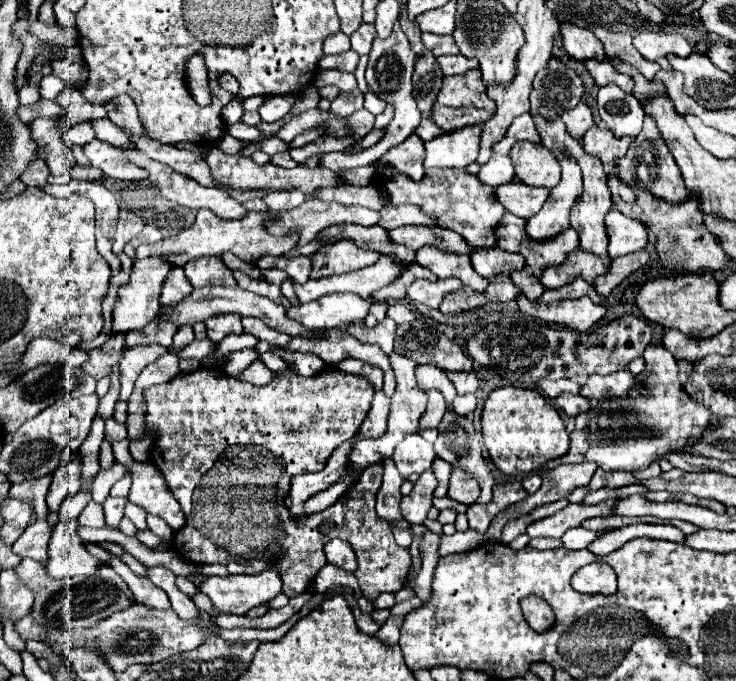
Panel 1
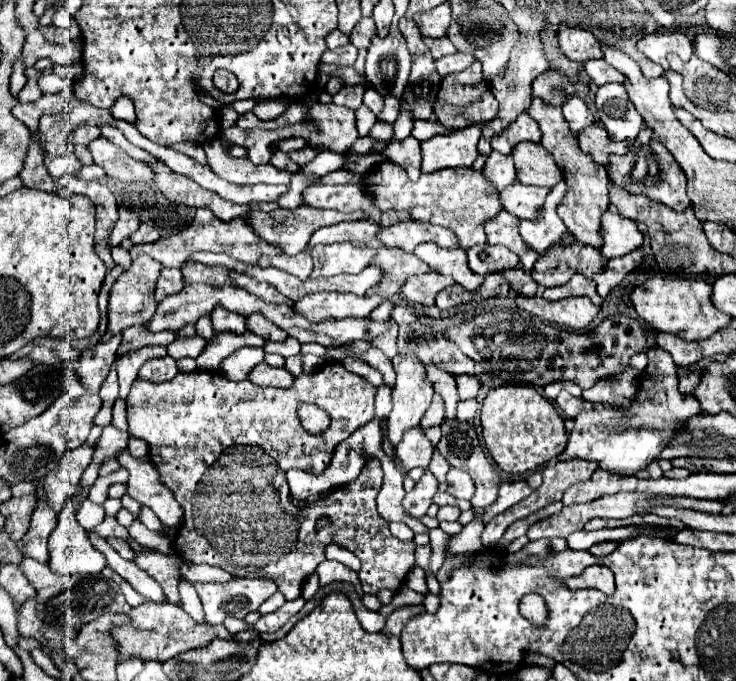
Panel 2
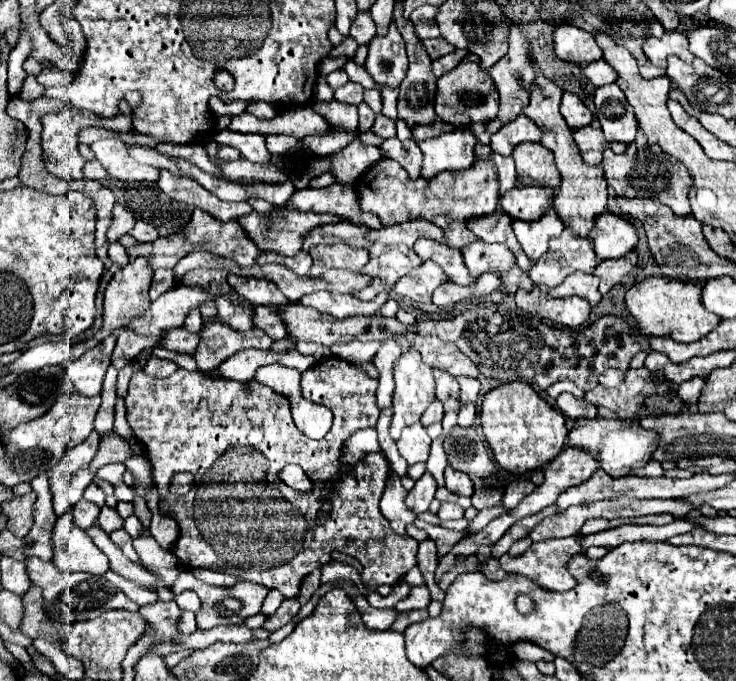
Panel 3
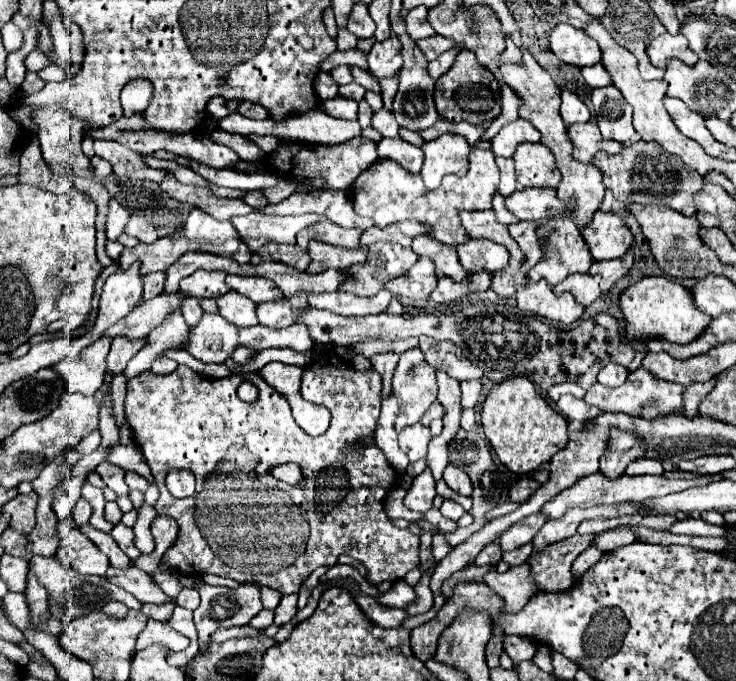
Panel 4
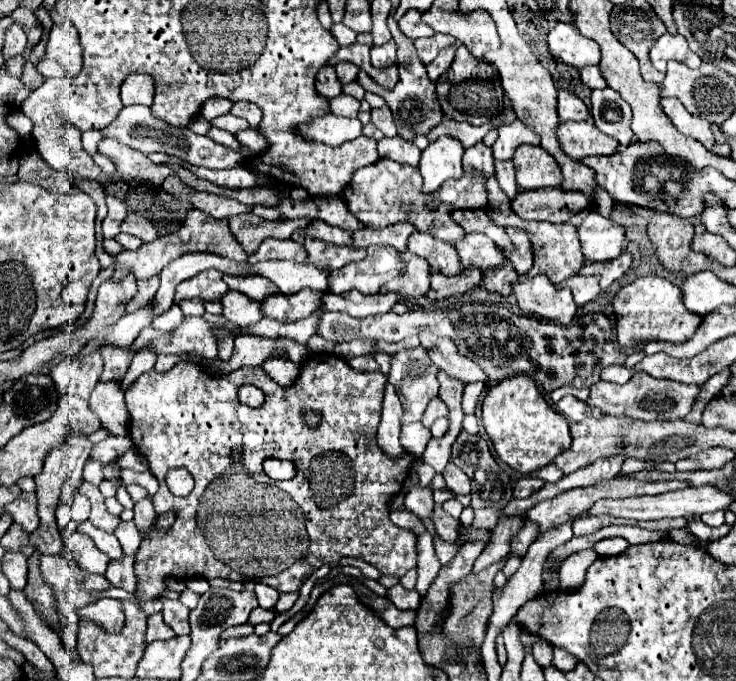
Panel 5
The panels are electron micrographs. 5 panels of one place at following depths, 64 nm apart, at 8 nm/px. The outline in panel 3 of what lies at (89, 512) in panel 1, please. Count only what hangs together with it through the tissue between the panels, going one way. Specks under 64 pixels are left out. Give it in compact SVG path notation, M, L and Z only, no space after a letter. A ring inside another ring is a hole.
M84 498L74 506L74 518L76 518L76 524L80 528L88 528L88 526L96 524L98 514L100 514L100 508L96 504L84 500Z

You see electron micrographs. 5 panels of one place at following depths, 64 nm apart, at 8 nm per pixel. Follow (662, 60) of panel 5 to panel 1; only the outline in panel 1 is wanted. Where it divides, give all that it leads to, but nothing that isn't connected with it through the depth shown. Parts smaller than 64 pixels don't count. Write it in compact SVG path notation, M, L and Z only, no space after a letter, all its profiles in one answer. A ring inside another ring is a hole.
M640 32L634 38L636 50L646 60L662 60L666 54L676 54L680 58L688 58L692 54L690 42L680 34L662 34L662 32Z

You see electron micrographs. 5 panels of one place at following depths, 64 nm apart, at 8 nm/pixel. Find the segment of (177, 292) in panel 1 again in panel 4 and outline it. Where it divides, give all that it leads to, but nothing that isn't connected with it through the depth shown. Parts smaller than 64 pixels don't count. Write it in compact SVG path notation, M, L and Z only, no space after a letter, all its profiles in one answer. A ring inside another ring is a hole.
M154 272L154 274L146 274L142 278L142 284L144 284L144 294L140 298L140 304L162 294L162 284L164 284L164 272Z

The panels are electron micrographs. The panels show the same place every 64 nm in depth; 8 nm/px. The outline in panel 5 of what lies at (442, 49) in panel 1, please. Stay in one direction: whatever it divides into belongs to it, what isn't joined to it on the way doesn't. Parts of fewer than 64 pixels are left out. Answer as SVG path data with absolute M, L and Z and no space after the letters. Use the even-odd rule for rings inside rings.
M434 34L430 38L418 38L414 40L414 46L416 46L416 54L418 58L424 62L424 64L430 64L430 60L434 60L434 56L444 48L444 46L450 46L454 44L456 38L450 36L450 34Z

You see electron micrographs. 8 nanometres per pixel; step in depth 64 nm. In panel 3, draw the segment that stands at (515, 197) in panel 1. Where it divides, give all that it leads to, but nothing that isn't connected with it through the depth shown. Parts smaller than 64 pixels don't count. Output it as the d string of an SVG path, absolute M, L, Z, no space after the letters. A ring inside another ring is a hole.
M520 186L502 194L500 206L514 220L538 220L546 214L546 210L554 208L554 190L538 188L538 186Z

